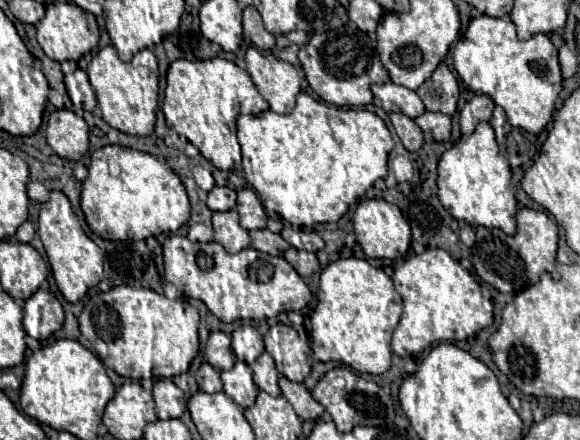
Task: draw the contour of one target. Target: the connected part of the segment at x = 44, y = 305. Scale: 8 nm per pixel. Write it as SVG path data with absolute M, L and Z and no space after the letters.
M37 290L25 300L23 328L35 340L47 340L63 326L63 306L49 290Z

